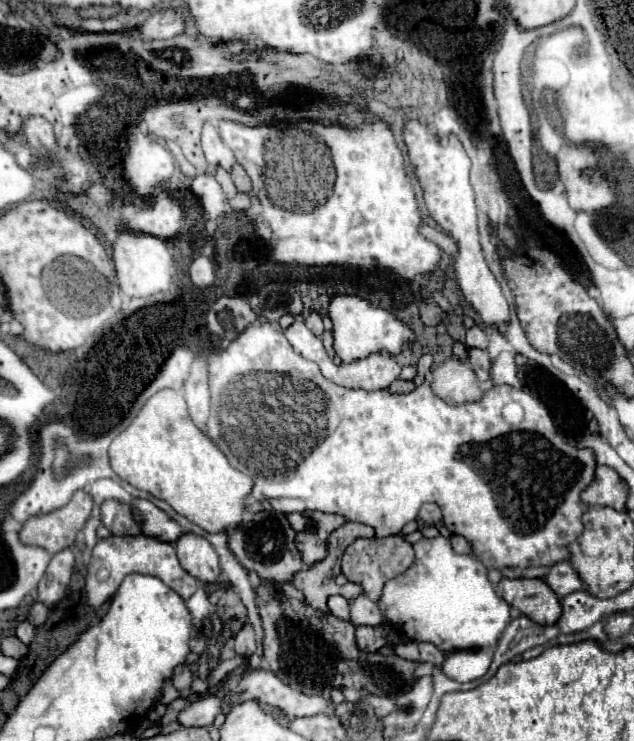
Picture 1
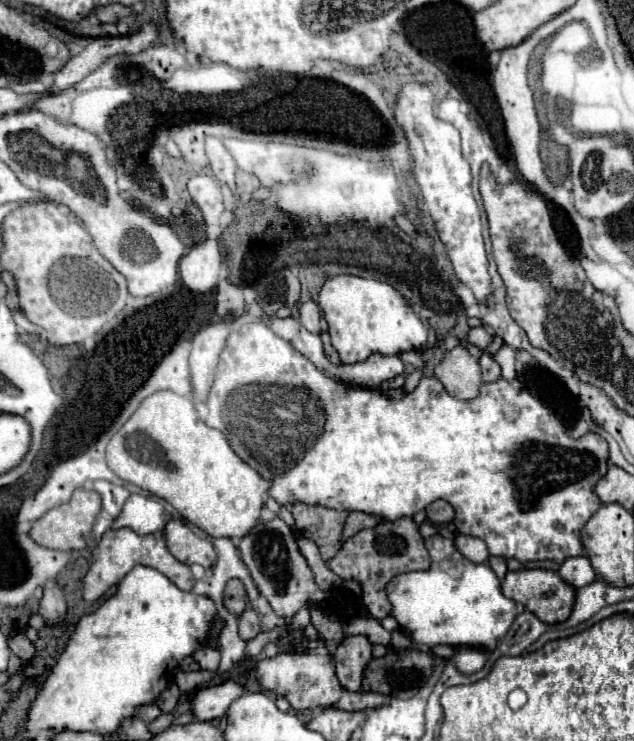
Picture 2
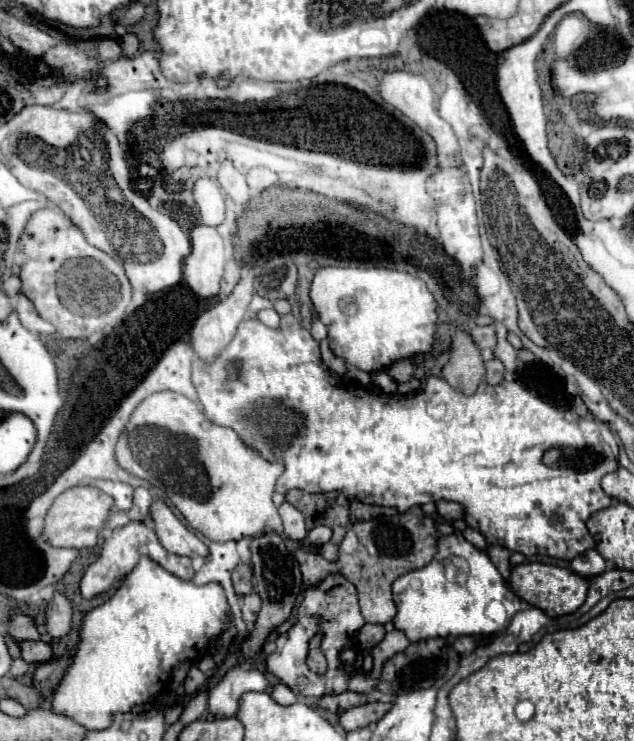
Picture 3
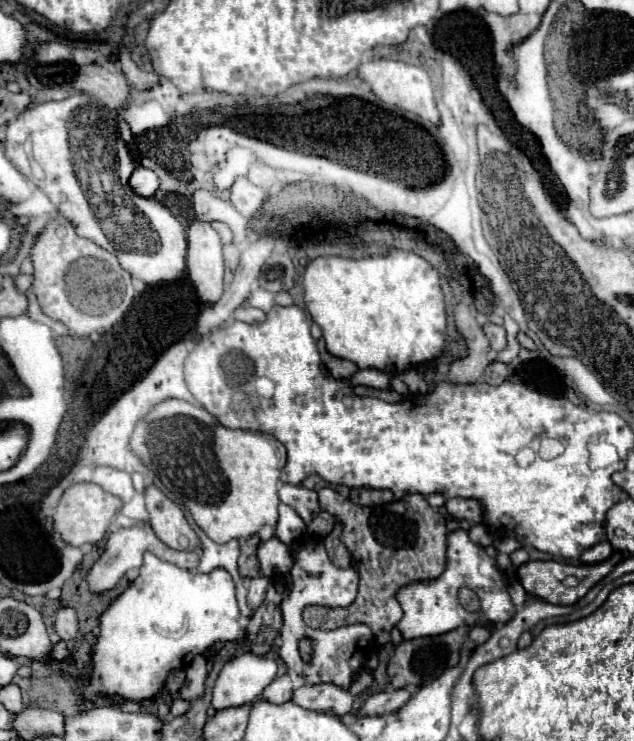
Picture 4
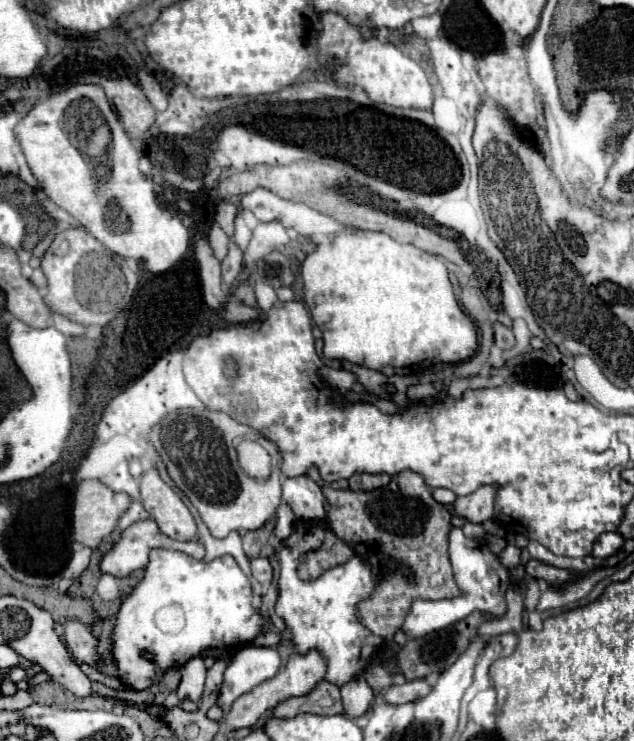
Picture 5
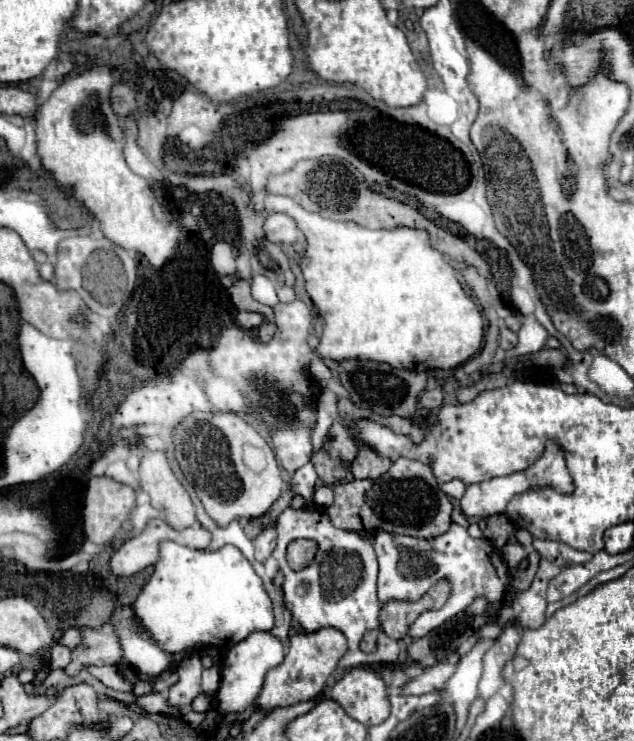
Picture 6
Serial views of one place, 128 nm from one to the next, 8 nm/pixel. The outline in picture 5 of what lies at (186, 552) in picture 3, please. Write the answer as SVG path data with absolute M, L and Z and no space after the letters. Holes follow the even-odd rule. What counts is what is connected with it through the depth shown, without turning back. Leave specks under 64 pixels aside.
M156 468L142 474L142 504L158 522L160 530L176 540L196 538L196 522L182 498L160 478Z

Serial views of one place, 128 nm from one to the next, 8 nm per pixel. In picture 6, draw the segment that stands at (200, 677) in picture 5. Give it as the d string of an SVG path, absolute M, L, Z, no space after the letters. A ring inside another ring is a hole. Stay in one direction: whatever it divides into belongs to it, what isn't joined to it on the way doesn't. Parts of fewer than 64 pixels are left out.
M192 656L188 662L180 666L180 680L174 686L170 686L170 692L166 698L172 708L190 706L192 700L202 692L200 674L202 674L202 664L198 656Z

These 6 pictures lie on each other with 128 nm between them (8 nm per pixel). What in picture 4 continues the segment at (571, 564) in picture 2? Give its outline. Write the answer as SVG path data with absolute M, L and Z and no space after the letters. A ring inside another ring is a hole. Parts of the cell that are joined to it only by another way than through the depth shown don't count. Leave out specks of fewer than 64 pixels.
M604 540L604 542L594 544L592 548L584 550L584 554L582 554L580 560L582 560L584 564L596 564L596 562L604 562L604 560L608 560L608 558L612 556L612 552L614 552L612 544L610 544L608 540Z

